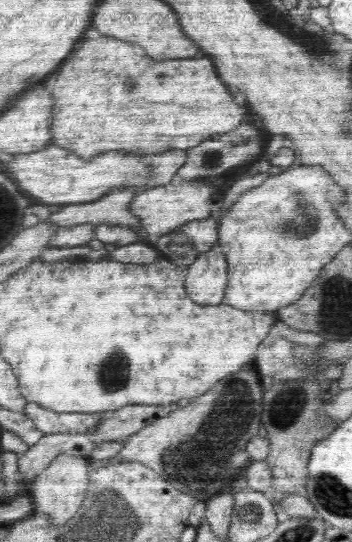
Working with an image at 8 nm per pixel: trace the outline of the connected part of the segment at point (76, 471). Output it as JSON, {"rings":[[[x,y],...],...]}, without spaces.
{"rings":[[[59,454],[55,460],[49,462],[49,466],[41,471],[35,478],[29,495],[33,499],[33,513],[46,514],[52,526],[63,526],[67,520],[71,520],[77,511],[81,509],[82,503],[88,489],[91,470],[90,461],[87,457],[73,457],[68,454]]]}

